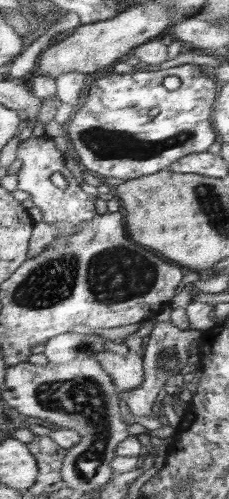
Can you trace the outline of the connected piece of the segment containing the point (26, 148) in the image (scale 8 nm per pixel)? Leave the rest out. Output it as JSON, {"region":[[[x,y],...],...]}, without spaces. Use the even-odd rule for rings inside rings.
{"region":[[[36,131],[27,140],[21,142],[17,148],[17,158],[22,161],[22,166],[17,173],[18,187],[30,195],[30,200],[40,209],[42,220],[44,223],[56,225],[58,227],[57,237],[70,237],[76,233],[76,227],[94,221],[94,217],[98,217],[96,213],[97,197],[88,195],[86,191],[82,191],[78,179],[70,173],[70,169],[65,167],[65,153],[60,151],[53,139]],[[61,173],[66,177],[69,184],[67,189],[60,189],[52,183],[52,175]]]}

